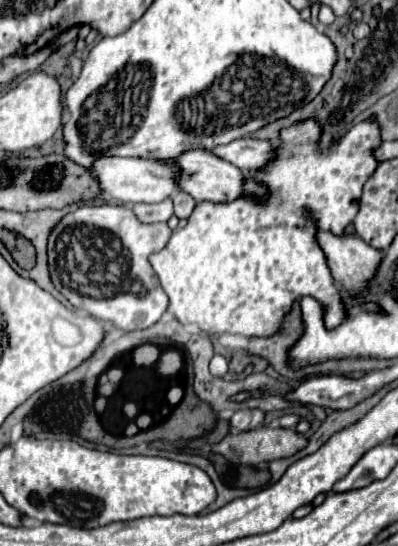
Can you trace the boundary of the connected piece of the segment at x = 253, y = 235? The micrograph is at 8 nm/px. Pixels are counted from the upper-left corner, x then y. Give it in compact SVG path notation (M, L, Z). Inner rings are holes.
M308 117L302 121L292 123L290 127L280 131L280 143L276 147L276 161L272 161L272 165L268 165L268 169L260 169L260 173L252 173L252 177L264 177L264 181L268 181L268 185L272 185L272 197L268 197L268 205L256 205L256 201L248 201L248 197L238 197L236 201L226 201L224 205L216 205L214 201L200 201L196 205L196 209L192 211L186 227L178 229L172 233L168 245L154 253L150 257L150 263L160 279L162 289L166 291L166 295L170 297L170 305L168 311L184 325L192 323L196 327L200 327L204 333L208 335L242 335L242 337L272 337L272 333L276 333L276 329L280 329L280 321L284 321L284 317L292 311L292 305L296 301L300 301L302 297L314 297L316 301L320 301L322 309L324 309L324 325L326 329L334 329L336 325L344 323L348 319L348 309L342 301L342 293L338 291L338 287L332 281L332 273L328 269L324 251L320 249L320 245L316 245L316 229L324 229L328 233L346 233L346 227L354 221L358 209L360 209L360 197L362 197L362 187L368 181L368 177L372 177L372 173L378 169L378 161L374 157L376 149L382 145L382 137L380 137L380 125L376 125L376 121L360 121L356 125L352 125L336 143L332 151L322 151L320 147L320 137L322 137L322 129L320 129L320 121L316 121L316 117ZM304 209L308 209L308 213L312 213L312 217L316 217L316 221L312 221L312 225L308 225L308 221L304 221Z

